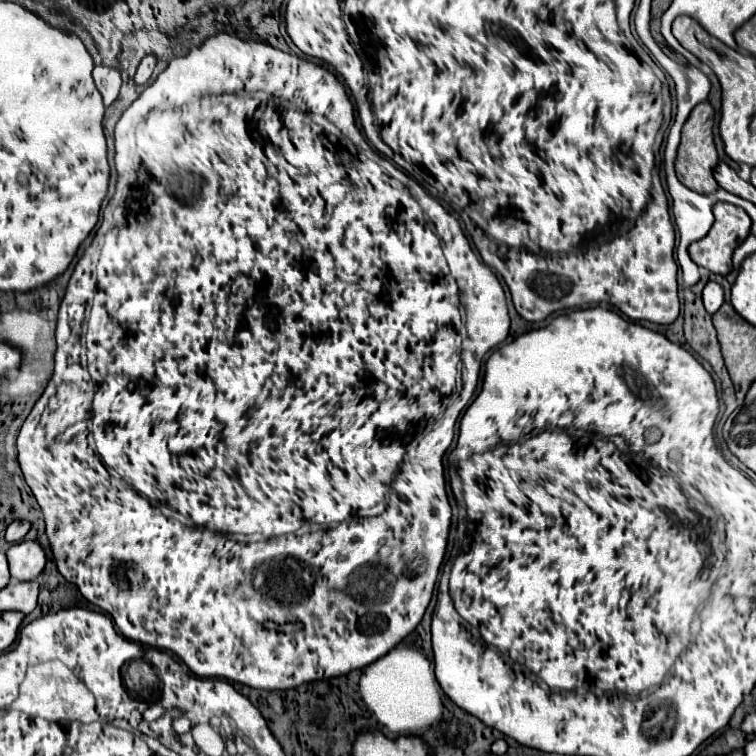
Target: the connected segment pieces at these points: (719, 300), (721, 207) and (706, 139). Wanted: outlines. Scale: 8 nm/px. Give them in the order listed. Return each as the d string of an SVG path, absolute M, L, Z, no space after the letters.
M709 281L703 289L703 303L709 313L715 313L723 305L723 289L719 283Z
M721 201L713 205L713 215L715 223L711 231L701 241L689 245L689 255L699 267L727 275L735 247L739 247L751 231L751 219L741 207Z
M703 101L699 105L693 107L691 115L687 117L683 131L681 131L681 145L677 151L677 159L675 159L675 173L677 179L697 191L697 193L713 193L719 185L713 179L713 167L717 165L717 149L713 143L713 107Z

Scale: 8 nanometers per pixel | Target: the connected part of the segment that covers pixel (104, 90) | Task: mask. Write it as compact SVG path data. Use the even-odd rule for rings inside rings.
M97 65L93 69L93 79L95 79L95 85L97 85L101 97L103 97L105 107L109 107L117 99L117 91L121 89L121 75L119 75L119 71L111 69L111 67Z

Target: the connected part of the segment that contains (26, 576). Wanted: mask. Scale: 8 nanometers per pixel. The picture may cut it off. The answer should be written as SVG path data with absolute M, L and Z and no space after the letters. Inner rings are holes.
M23 541L15 543L7 551L7 563L9 563L9 575L15 581L35 581L45 563L45 551L37 541Z

